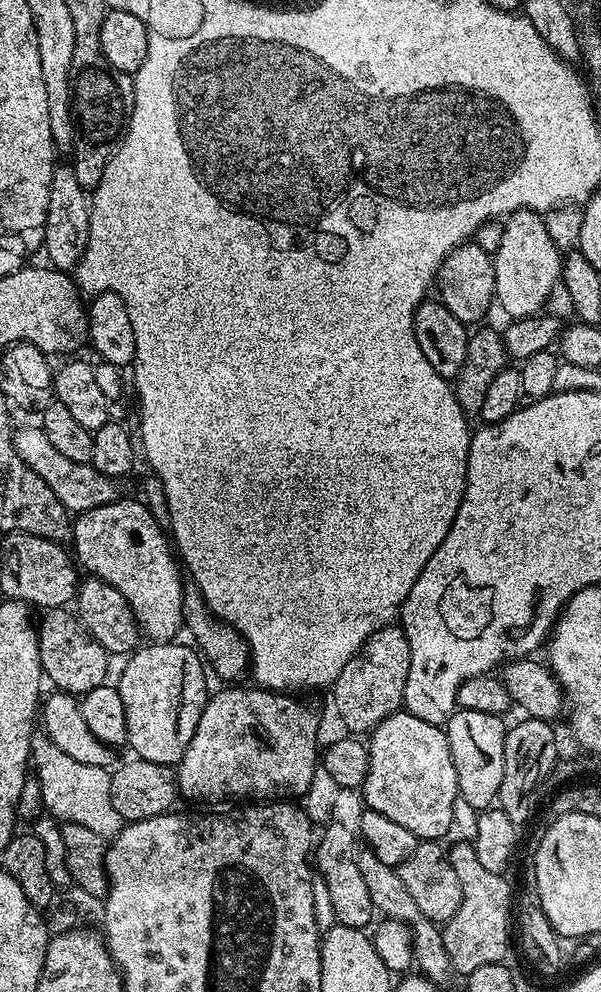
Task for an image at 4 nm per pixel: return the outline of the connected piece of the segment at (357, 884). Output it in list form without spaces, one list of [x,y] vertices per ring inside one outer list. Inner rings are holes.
[[[332,822],[323,829],[324,833],[319,833],[318,839],[314,844],[314,868],[318,873],[319,879],[330,889],[330,899],[334,906],[334,914],[336,915],[336,923],[342,926],[350,926],[351,928],[367,929],[368,923],[374,917],[374,909],[370,900],[370,893],[366,890],[364,879],[362,879],[361,871],[358,868],[358,858],[360,848],[358,847],[358,836],[355,831],[352,832],[344,824],[336,824]]]

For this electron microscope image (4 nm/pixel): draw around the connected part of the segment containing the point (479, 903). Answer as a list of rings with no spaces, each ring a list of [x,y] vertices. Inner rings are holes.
[[[467,839],[449,847],[447,855],[454,874],[458,876],[458,886],[462,886],[462,902],[442,928],[451,971],[467,974],[478,970],[478,966],[499,964],[508,952],[508,935],[514,932],[514,892],[512,894],[508,889],[501,873],[485,870]]]

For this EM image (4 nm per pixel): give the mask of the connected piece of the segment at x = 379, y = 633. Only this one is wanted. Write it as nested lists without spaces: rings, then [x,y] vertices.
[[[395,623],[387,624],[385,628],[379,628],[372,637],[360,647],[360,653],[350,662],[346,662],[342,674],[332,683],[330,695],[336,703],[336,712],[340,720],[349,728],[352,734],[368,734],[377,728],[388,716],[401,711],[404,703],[404,691],[406,690],[406,674],[410,674],[410,642],[406,642],[406,634],[403,628]]]

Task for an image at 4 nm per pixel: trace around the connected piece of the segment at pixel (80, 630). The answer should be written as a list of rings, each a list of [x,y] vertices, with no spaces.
[[[67,607],[49,608],[41,616],[44,617],[38,620],[40,665],[44,668],[44,676],[52,679],[59,691],[79,698],[109,679],[110,653],[85,630]]]

